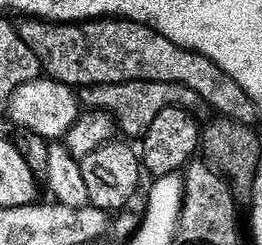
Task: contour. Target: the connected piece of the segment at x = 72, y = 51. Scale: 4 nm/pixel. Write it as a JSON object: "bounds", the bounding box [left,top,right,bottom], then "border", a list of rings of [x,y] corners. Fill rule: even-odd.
{"bounds":[24,20,246,115],"border":[[[37,20],[32,24],[29,34],[24,35],[26,44],[51,62],[52,75],[66,86],[92,88],[124,82],[173,82],[185,87],[186,91],[202,94],[222,115],[233,110],[237,102],[245,102],[246,87],[211,59],[194,50],[184,50],[150,26],[124,20],[109,20],[102,24],[46,24]]]}

